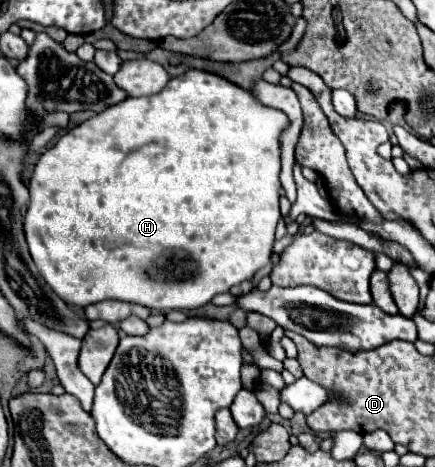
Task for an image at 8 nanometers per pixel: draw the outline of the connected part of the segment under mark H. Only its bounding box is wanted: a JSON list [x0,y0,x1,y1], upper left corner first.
[24,70,288,310]

